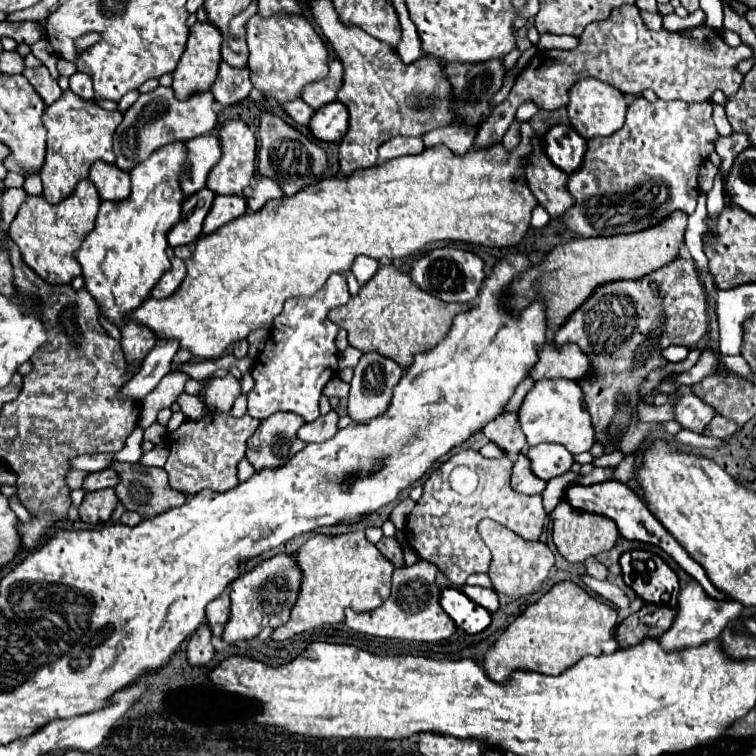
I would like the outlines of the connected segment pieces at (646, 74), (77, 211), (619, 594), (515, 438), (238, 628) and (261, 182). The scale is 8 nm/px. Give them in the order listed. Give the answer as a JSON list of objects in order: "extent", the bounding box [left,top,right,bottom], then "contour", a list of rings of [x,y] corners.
[{"extent":[475,5,753,147],"contour":[[[621,5],[613,9],[607,21],[591,23],[581,33],[579,45],[575,49],[537,51],[529,65],[519,73],[507,99],[481,123],[475,145],[489,147],[499,143],[515,119],[517,107],[527,101],[533,101],[539,109],[545,111],[565,107],[569,103],[569,89],[585,77],[611,83],[629,95],[641,95],[645,89],[653,89],[655,95],[665,101],[681,99],[685,103],[703,103],[709,101],[717,89],[721,89],[725,97],[731,97],[743,83],[743,73],[737,71],[737,63],[749,57],[753,57],[753,49],[749,45],[741,43],[739,47],[729,47],[721,33],[707,25],[679,33],[667,31],[663,27],[659,31],[651,31],[641,21],[637,5]]]},{"extent":[7,179,101,285],"contour":[[[87,179],[79,181],[75,193],[57,205],[47,203],[43,197],[29,195],[27,201],[21,205],[15,221],[11,223],[7,235],[19,247],[21,259],[27,267],[31,267],[47,283],[65,285],[65,283],[71,283],[71,279],[81,275],[75,253],[79,251],[81,241],[93,229],[99,205],[101,201],[95,189],[91,189],[91,183]]]},{"extent":[581,575,629,609],"contour":[[[583,575],[581,581],[583,581],[583,585],[587,589],[591,589],[595,595],[607,599],[611,605],[621,607],[621,609],[629,609],[629,599],[627,599],[627,595],[617,585],[613,585],[609,581],[597,581],[597,579],[589,577],[589,575]]]},{"extent":[483,413,527,459],"contour":[[[505,413],[503,417],[497,417],[495,421],[487,423],[483,427],[483,435],[489,441],[493,441],[499,449],[503,449],[509,455],[509,459],[515,459],[511,455],[519,455],[527,447],[527,441],[519,429],[517,413]]]},{"extent":[221,555,299,643],"contour":[[[275,555],[259,563],[253,571],[237,577],[231,583],[231,613],[221,639],[225,643],[237,643],[243,639],[247,641],[257,637],[257,633],[265,627],[275,629],[287,623],[297,593],[299,593],[299,569],[295,565],[293,555]]]},{"extent":[245,177,283,211],"contour":[[[259,177],[257,181],[251,183],[251,187],[253,187],[253,193],[245,199],[247,207],[251,211],[259,211],[269,199],[281,199],[283,197],[283,191],[279,189],[279,185],[269,177]]]}]

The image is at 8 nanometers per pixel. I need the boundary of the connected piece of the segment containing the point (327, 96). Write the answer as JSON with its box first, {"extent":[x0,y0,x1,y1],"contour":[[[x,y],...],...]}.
{"extent":[301,59,343,109],"contour":[[[335,59],[329,63],[329,73],[325,79],[313,81],[311,85],[307,85],[301,91],[301,99],[311,107],[311,109],[319,109],[331,101],[335,101],[335,93],[339,91],[341,83],[343,83],[343,65]]]}

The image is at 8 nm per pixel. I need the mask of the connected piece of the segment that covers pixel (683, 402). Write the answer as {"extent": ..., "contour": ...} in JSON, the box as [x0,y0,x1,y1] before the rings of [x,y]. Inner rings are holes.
{"extent":[675,387,715,433],"contour":[[[691,387],[677,389],[677,403],[675,403],[675,421],[693,433],[701,433],[701,429],[715,417],[715,411],[699,401],[691,393]]]}

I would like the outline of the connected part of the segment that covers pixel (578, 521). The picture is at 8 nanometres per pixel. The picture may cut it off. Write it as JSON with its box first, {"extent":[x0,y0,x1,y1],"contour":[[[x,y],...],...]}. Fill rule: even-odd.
{"extent":[551,501,619,563],"contour":[[[561,501],[555,507],[555,511],[551,513],[551,521],[553,521],[553,543],[557,551],[571,563],[583,563],[589,557],[609,551],[619,537],[619,531],[615,529],[613,521],[605,521],[605,517],[595,517],[591,513],[579,513],[577,509],[571,509],[567,501]]]}

